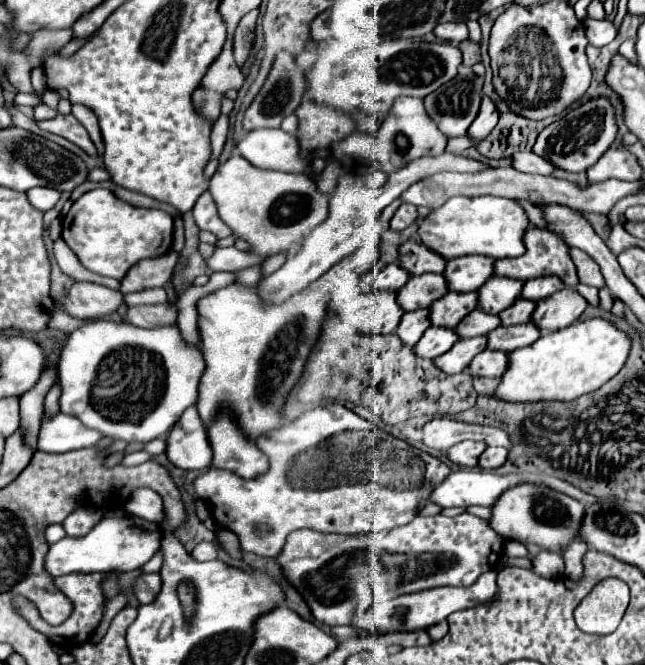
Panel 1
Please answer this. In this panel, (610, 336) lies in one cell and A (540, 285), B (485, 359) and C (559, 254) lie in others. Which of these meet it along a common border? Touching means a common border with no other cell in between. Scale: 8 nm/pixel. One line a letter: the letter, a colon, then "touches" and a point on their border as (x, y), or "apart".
A: apart
B: touches (507, 364)
C: apart

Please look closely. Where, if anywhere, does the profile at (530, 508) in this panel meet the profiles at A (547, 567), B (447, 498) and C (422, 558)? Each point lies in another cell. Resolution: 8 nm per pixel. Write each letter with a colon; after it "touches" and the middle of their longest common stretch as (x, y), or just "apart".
A: touches (552, 550)
B: touches (507, 489)
C: touches (495, 531)

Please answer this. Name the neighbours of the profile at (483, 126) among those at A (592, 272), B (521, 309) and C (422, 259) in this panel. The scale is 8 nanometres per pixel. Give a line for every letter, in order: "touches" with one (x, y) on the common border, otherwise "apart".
A: apart
B: apart
C: apart

